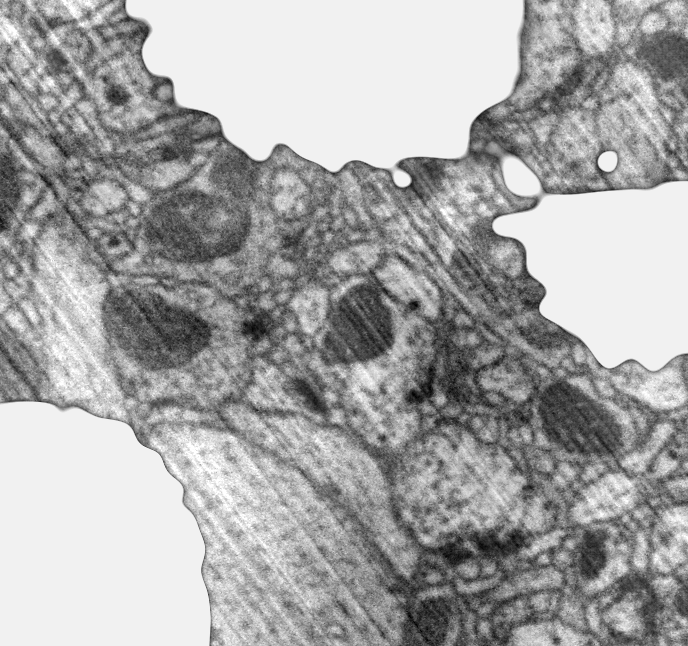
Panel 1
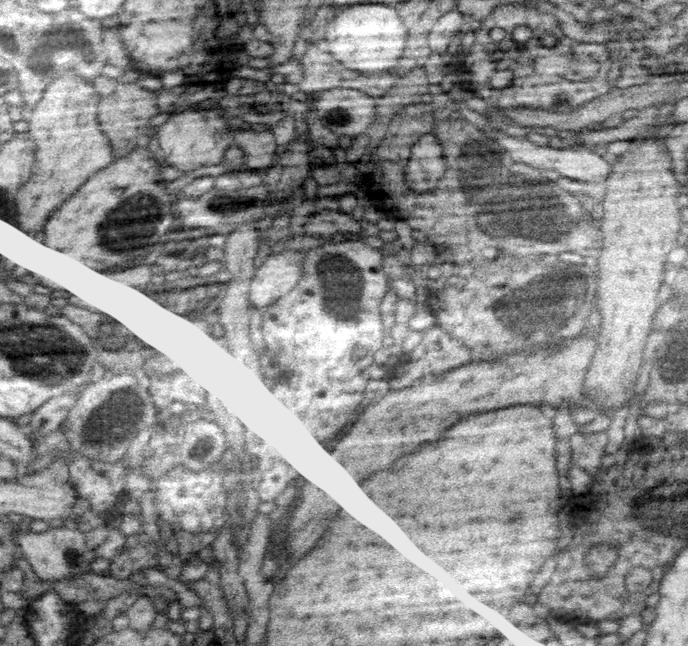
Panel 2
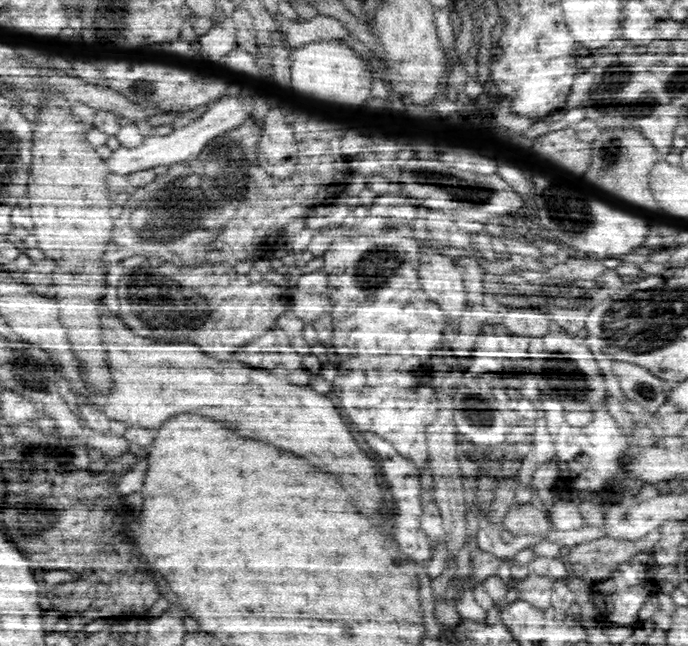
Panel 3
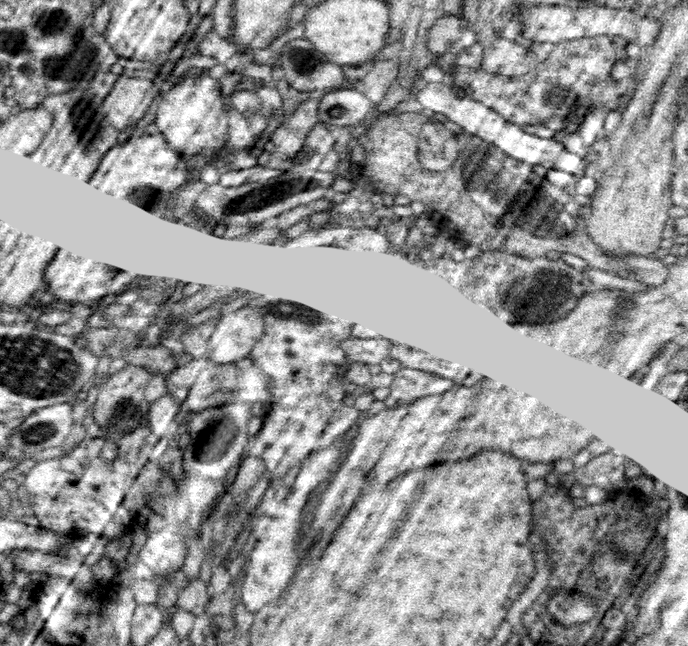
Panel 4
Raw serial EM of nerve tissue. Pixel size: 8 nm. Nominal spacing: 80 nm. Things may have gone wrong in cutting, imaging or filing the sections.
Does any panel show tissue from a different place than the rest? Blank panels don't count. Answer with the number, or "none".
none

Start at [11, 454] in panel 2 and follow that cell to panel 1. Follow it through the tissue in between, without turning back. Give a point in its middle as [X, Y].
[639, 460]

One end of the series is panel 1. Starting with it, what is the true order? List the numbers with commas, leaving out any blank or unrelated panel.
1, 2, 3, 4

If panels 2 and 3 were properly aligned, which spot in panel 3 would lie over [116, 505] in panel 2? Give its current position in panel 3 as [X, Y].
[567, 475]

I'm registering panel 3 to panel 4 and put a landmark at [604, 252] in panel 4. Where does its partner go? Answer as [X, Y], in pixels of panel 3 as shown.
[96, 249]

